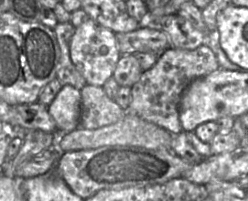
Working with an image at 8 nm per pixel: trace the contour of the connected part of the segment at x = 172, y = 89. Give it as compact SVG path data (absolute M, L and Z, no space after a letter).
M206 45L195 50L168 48L156 64L144 71L138 82L131 87L131 102L127 112L136 114L169 131L172 135L177 135L183 132L179 118L179 106L183 92L193 80L206 76L219 68L215 54Z

